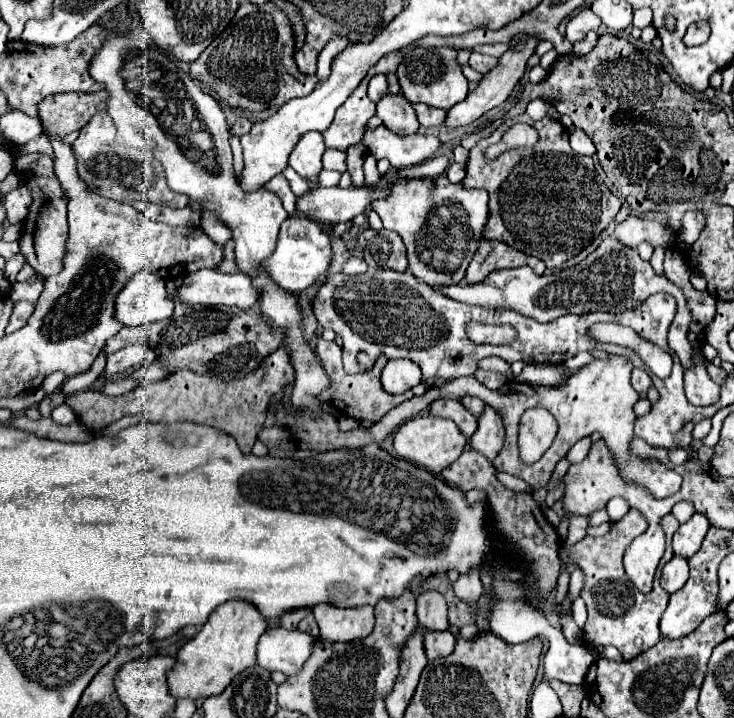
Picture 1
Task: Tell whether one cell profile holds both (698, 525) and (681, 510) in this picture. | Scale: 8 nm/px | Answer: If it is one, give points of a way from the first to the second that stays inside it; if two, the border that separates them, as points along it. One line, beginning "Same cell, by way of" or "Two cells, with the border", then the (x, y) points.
Two cells, with the border (680, 524), (688, 522), (691, 519), (691, 516), (693, 516), (693, 514), (696, 511)

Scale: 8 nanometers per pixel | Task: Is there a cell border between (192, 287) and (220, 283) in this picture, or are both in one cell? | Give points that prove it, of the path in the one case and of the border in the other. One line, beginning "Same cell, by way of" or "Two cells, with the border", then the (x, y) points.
Same cell, by way of (207, 280)

